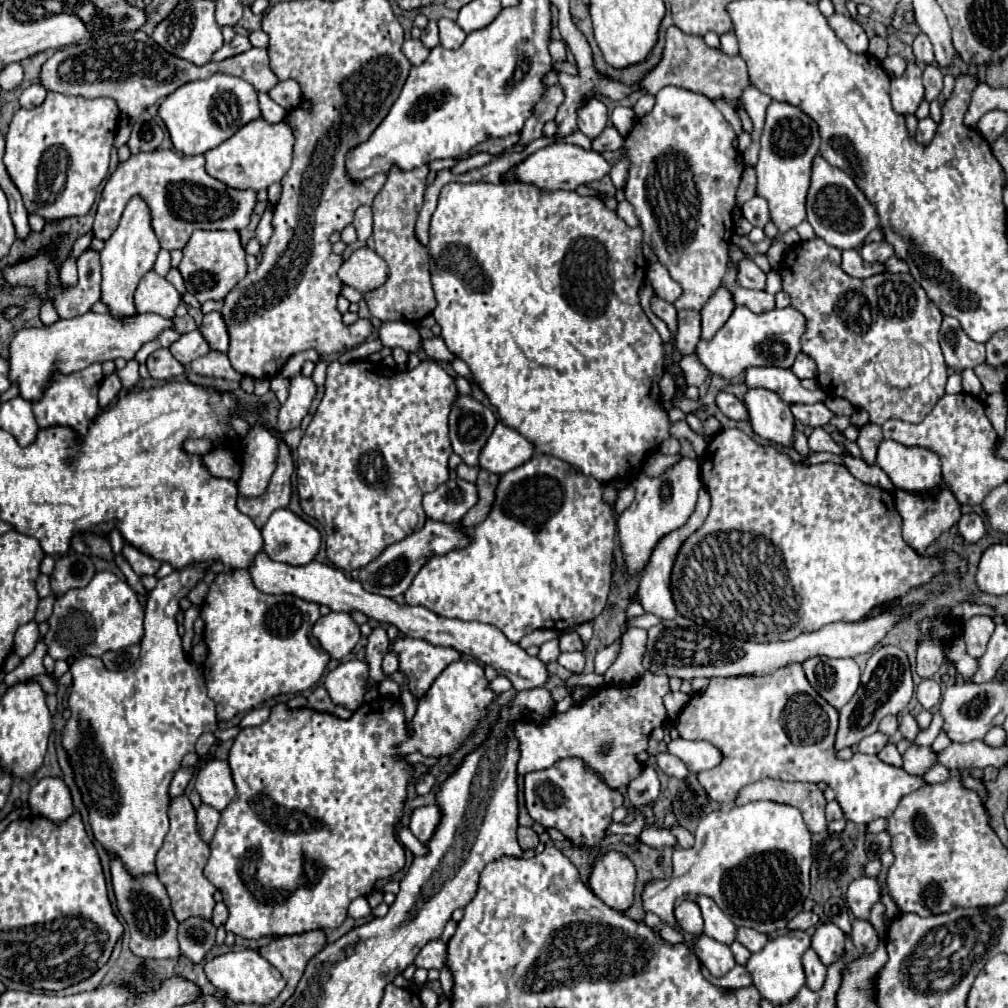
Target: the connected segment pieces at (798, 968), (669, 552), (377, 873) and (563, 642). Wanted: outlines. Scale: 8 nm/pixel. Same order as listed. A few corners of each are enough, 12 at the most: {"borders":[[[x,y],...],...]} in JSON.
{"borders":[[[804,930],[768,940],[746,962],[760,994],[784,1004],[804,986]],[[698,492],[696,510],[684,526],[658,540],[638,592],[640,604],[662,620],[678,615],[668,576],[678,548],[710,510]],[[452,662],[348,720],[278,702],[228,764],[226,932],[338,928],[406,864],[410,752],[496,692]],[[578,632],[560,636],[562,652],[582,652],[584,644]]]}

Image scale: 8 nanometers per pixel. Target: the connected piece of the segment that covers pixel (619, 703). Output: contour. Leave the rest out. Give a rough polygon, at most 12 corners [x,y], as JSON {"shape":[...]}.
{"shape":[[646,670],[538,724],[514,722],[518,776],[580,758],[606,786],[668,718],[670,678]]}

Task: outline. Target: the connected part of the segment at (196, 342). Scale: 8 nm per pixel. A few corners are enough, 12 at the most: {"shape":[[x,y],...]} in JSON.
{"shape":[[200,330],[182,334],[170,352],[188,368],[214,350]]}

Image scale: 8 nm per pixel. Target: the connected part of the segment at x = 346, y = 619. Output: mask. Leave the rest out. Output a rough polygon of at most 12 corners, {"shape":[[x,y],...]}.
{"shape":[[330,612],[312,634],[342,660],[358,644],[360,626],[348,612]]}

